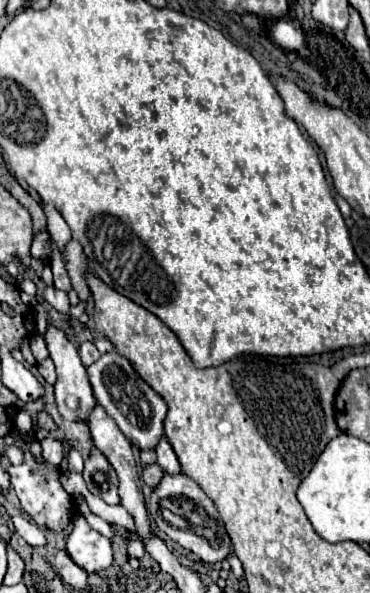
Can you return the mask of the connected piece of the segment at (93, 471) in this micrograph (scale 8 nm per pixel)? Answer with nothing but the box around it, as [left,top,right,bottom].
[84,446,120,504]

